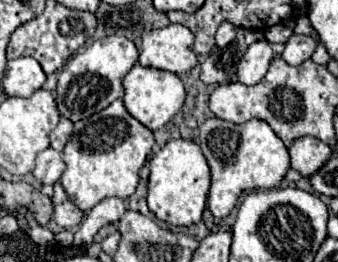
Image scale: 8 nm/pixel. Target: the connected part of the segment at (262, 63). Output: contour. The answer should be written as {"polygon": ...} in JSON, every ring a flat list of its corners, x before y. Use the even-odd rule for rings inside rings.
{"polygon":[[266,40,254,42,238,64,238,80,248,86,258,84,264,78,264,74,268,72,272,58,274,58,274,52,270,48,270,42,266,42]]}

